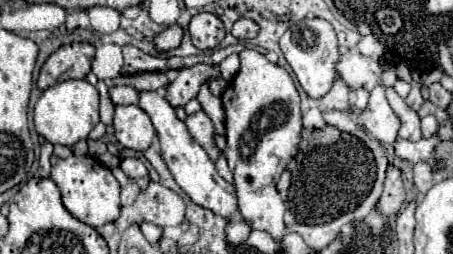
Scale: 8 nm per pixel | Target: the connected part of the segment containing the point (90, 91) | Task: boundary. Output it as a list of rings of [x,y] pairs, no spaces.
[[[64,80],[42,92],[34,106],[34,126],[40,136],[52,144],[74,146],[78,140],[88,138],[92,128],[100,122],[98,118],[98,90],[88,80]]]

